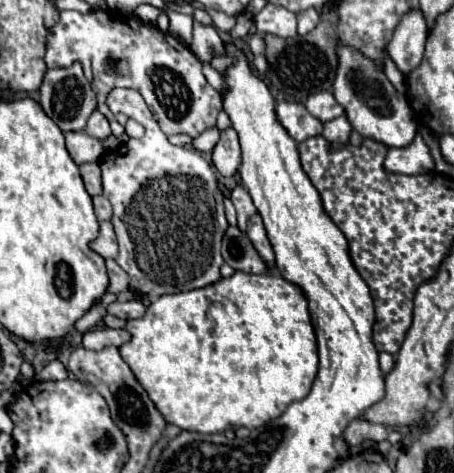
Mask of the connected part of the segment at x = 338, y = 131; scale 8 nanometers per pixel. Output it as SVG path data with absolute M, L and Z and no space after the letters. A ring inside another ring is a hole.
M340 118L340 120L330 120L330 122L324 122L324 138L330 142L332 148L338 148L342 144L348 142L348 136L350 136L350 122L346 118Z

